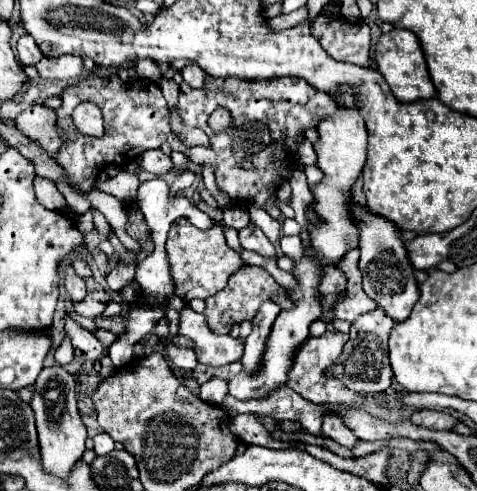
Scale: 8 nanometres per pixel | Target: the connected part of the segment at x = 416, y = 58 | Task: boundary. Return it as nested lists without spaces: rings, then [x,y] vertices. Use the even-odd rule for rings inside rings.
[[[393,28],[391,32],[381,34],[381,38],[375,46],[373,60],[377,64],[377,70],[387,80],[393,96],[399,102],[415,102],[415,100],[423,100],[423,98],[427,100],[427,98],[433,98],[437,94],[435,86],[431,84],[431,78],[429,78],[429,70],[427,70],[427,64],[425,64],[421,44],[419,44],[419,40],[413,32]]]

